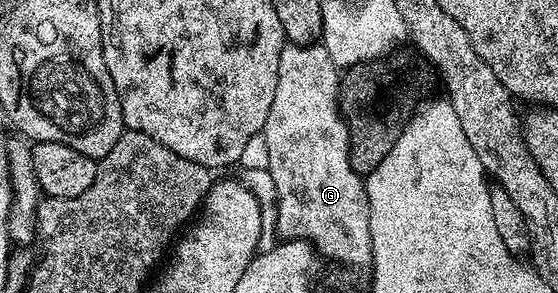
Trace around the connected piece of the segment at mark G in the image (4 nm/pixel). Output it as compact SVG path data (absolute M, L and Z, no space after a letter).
M287 42L282 47L280 54L280 74L276 82L276 98L272 98L272 110L268 110L268 122L262 128L261 143L266 143L266 156L270 159L268 169L271 172L272 181L276 184L278 195L278 213L274 228L277 235L283 241L308 240L314 245L319 257L335 260L338 264L347 264L350 268L369 269L372 264L372 234L370 233L370 211L368 210L368 194L366 193L366 181L352 170L350 161L350 131L346 129L346 121L343 120L341 112L338 111L338 77L340 70L332 62L332 54L321 42L317 44L292 44Z

